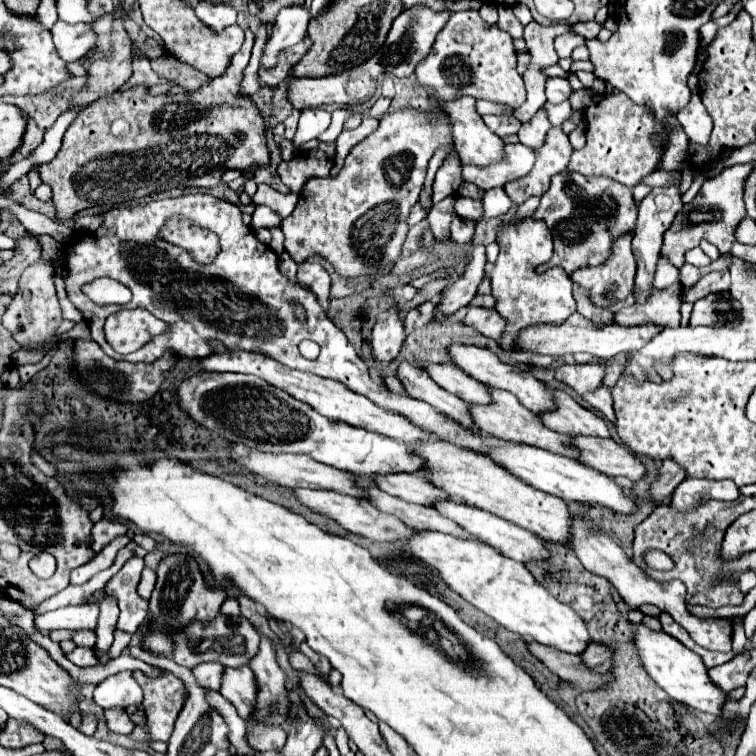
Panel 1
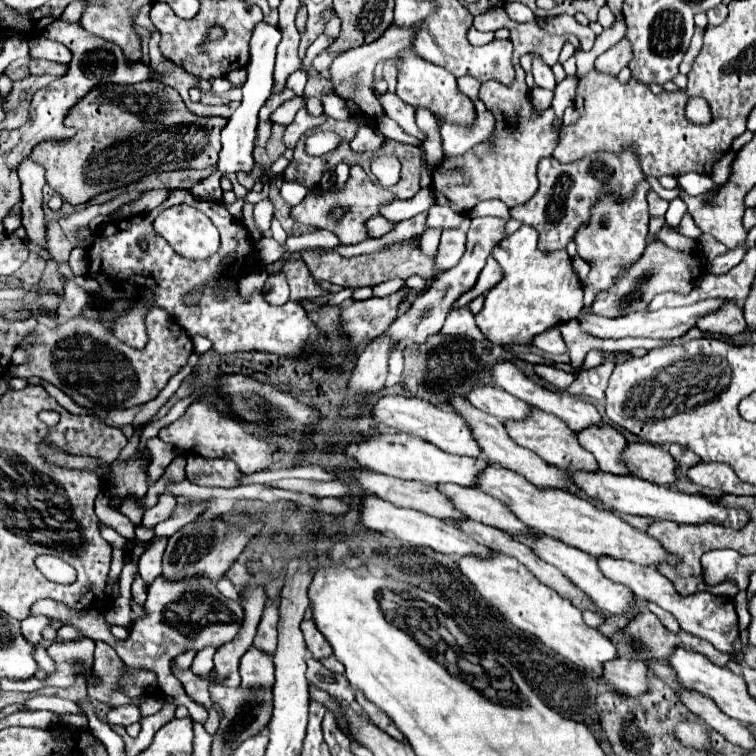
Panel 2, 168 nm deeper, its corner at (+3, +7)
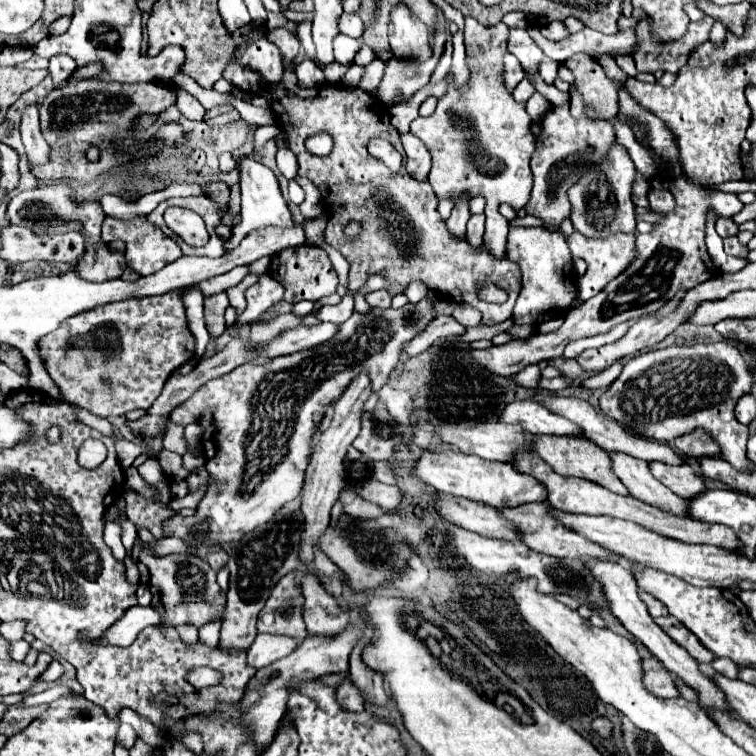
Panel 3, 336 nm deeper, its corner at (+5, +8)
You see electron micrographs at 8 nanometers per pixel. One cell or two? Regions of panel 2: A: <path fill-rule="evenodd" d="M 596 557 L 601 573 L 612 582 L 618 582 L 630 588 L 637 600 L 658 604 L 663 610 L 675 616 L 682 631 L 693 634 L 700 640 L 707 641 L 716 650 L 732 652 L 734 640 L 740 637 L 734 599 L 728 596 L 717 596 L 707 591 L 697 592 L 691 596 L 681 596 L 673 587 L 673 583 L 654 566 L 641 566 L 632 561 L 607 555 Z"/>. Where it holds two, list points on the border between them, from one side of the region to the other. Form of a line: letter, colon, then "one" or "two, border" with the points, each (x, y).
A: one

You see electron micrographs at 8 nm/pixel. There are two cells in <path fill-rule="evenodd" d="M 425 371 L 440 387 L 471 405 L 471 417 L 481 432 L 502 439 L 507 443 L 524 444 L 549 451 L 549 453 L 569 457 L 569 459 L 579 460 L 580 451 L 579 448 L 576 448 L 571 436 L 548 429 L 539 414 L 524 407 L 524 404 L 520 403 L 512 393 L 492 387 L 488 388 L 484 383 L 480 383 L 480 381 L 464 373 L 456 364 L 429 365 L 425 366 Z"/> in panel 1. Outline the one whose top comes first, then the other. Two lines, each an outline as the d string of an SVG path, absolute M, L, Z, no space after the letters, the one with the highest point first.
M456 364L429 365L425 371L440 387L471 406L488 406L493 402L487 385L464 373Z
M489 387L493 402L488 406L471 406L471 417L475 420L475 424L481 432L487 433L502 439L507 443L524 444L540 448L540 450L549 451L549 453L556 453L569 459L579 460L580 451L576 448L574 440L569 435L562 435L548 429L542 418L535 411L531 411L520 403L515 395L508 391Z

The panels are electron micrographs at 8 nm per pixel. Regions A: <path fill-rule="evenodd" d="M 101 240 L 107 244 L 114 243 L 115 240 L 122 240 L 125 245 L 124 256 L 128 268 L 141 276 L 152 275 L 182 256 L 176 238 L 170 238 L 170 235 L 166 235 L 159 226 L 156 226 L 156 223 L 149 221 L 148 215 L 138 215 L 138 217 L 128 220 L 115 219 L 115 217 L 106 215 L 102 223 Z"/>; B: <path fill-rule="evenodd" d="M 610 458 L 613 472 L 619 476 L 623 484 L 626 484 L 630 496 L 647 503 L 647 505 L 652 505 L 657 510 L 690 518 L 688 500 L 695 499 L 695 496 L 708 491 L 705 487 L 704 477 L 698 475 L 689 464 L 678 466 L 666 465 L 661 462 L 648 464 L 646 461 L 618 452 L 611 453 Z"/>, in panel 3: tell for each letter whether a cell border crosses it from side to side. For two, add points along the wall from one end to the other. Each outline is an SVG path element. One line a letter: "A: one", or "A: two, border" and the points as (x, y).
A: one
B: two, border (649, 464), (650, 472), (660, 482), (687, 500)

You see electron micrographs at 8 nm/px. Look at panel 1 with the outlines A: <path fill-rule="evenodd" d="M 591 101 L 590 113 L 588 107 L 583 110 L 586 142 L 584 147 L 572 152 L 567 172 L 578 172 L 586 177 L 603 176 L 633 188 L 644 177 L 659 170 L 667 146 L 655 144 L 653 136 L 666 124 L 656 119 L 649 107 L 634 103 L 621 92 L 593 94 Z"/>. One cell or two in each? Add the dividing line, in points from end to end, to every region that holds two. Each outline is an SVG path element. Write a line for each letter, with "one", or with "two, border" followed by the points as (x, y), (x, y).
A: one

